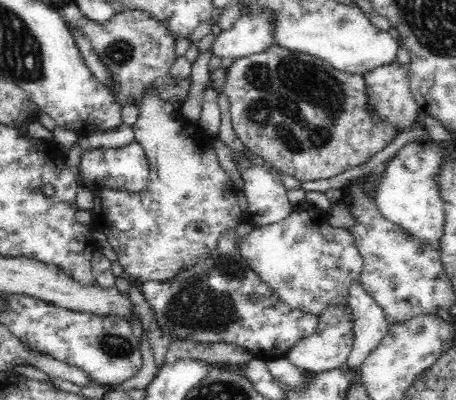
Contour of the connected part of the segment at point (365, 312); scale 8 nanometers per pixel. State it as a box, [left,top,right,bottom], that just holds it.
[345,277,389,369]

